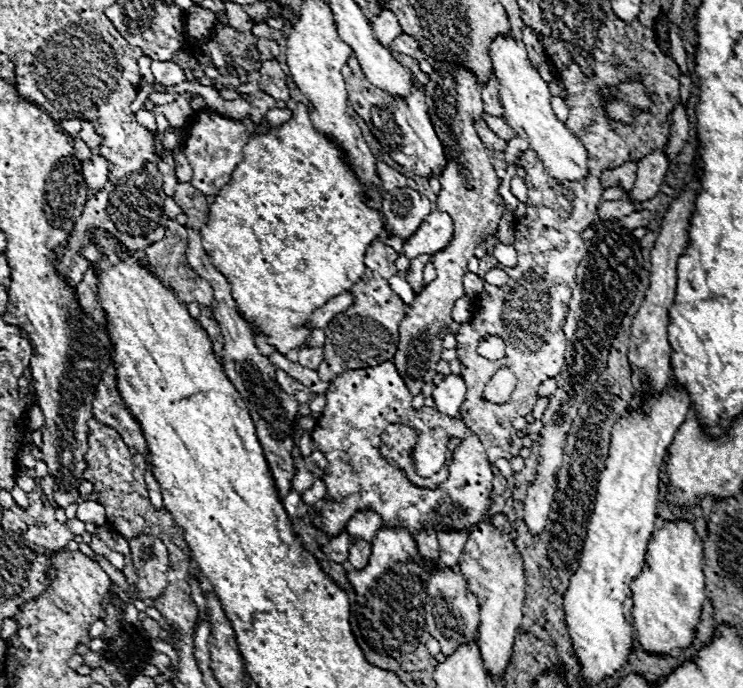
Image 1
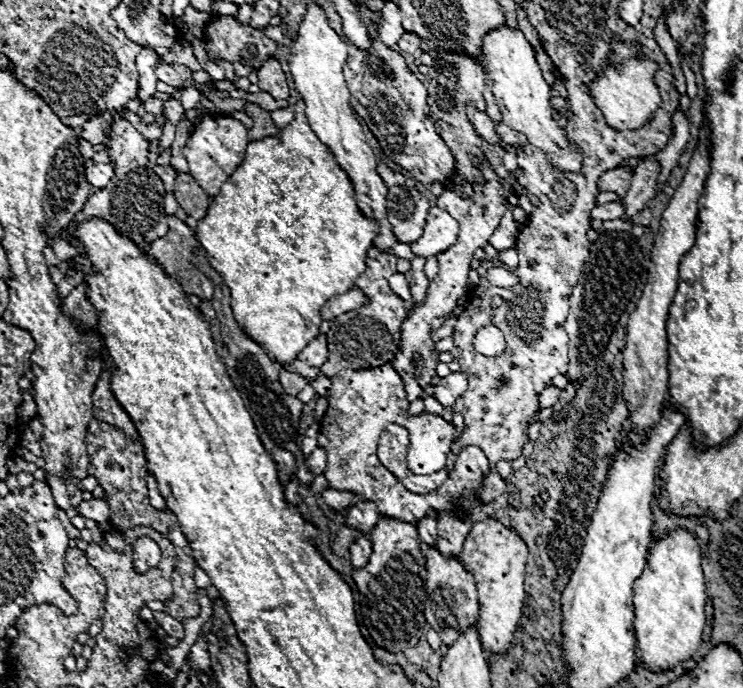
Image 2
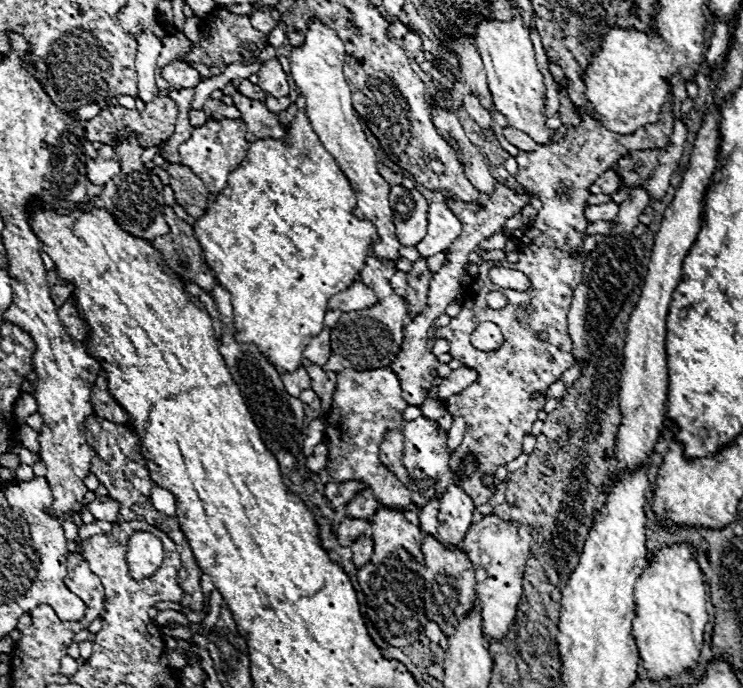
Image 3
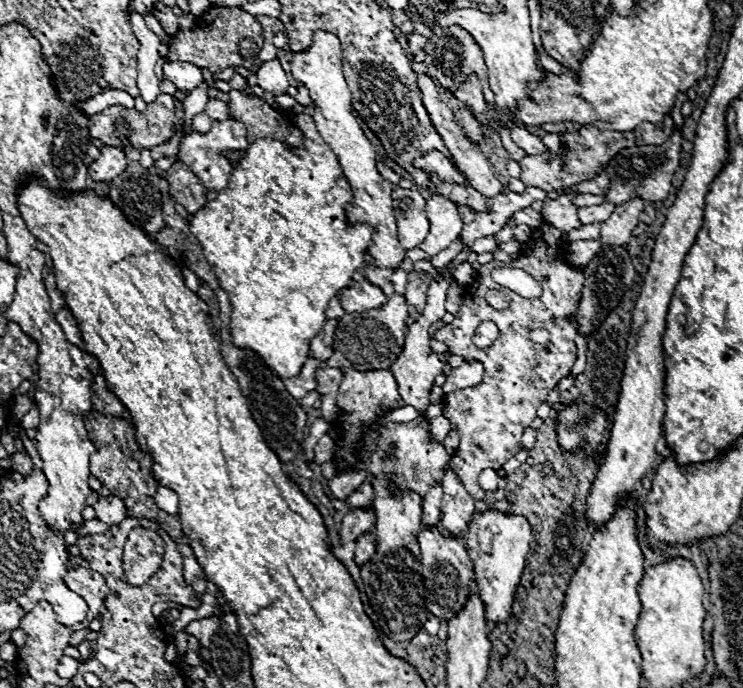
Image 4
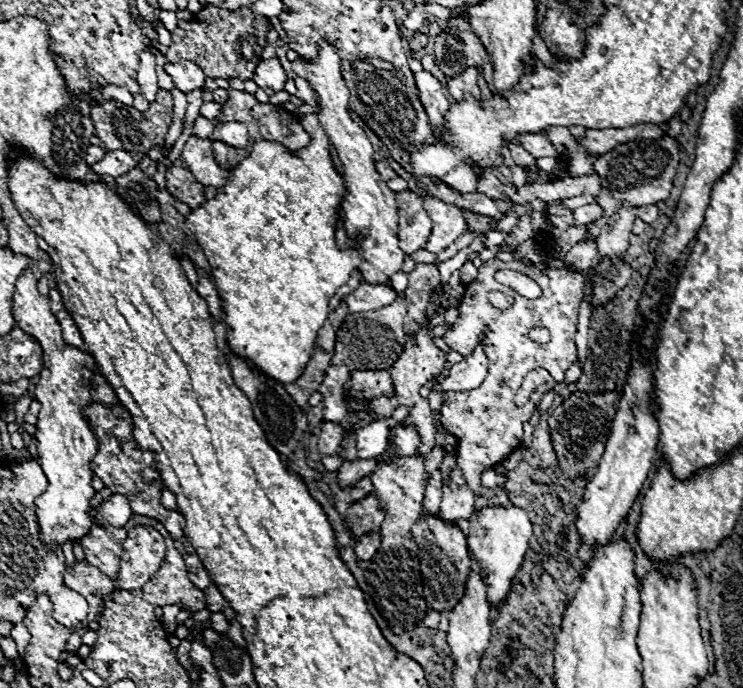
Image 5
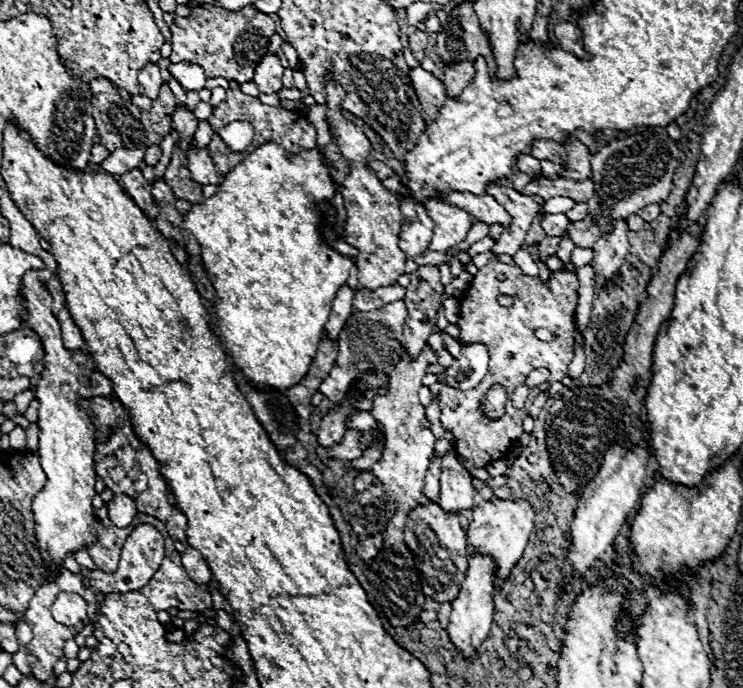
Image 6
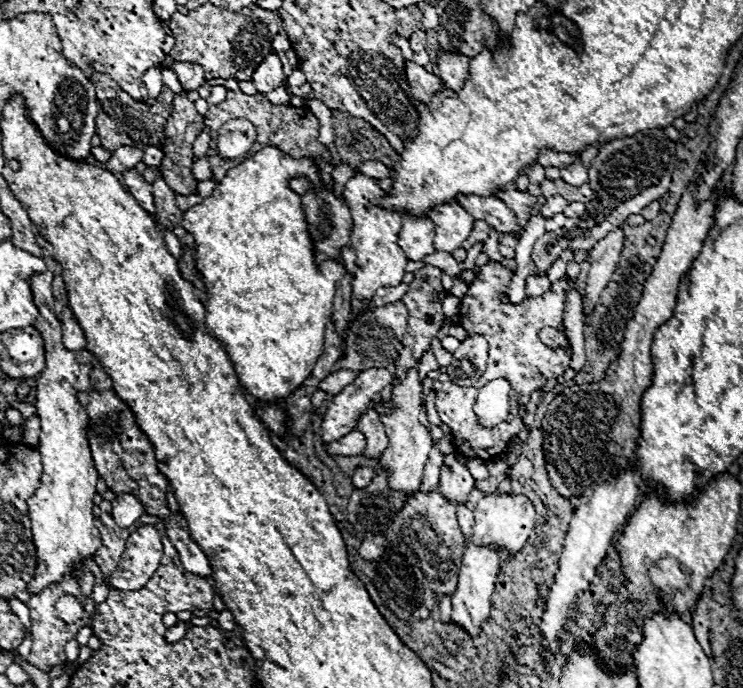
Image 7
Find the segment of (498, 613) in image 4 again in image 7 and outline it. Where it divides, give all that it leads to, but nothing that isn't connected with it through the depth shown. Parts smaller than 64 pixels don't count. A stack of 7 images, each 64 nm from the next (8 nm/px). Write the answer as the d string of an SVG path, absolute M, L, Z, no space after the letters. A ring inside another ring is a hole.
M486 494L478 506L474 508L474 526L472 526L472 540L476 544L498 544L502 550L508 550L510 554L518 552L536 522L536 512L534 506L530 502L530 498L526 498L524 494Z

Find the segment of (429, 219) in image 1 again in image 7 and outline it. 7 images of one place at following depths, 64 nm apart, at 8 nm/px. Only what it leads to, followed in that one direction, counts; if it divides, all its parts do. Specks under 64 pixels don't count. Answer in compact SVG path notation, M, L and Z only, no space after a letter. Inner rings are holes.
M456 202L432 208L428 218L434 220L434 248L440 252L454 252L456 248L460 248L474 226L474 218Z

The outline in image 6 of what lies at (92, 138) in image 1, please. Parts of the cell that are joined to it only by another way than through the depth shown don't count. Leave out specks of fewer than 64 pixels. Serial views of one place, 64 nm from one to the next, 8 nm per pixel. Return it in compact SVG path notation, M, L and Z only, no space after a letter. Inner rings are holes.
M94 78L90 80L92 96L94 96L94 120L96 120L96 130L98 136L102 138L102 146L110 152L116 148L142 148L146 150L152 144L160 144L168 134L170 134L170 114L174 110L174 96L158 98L156 104L148 110L142 110L134 106L130 100L124 100L118 94L118 88L110 84L106 78Z

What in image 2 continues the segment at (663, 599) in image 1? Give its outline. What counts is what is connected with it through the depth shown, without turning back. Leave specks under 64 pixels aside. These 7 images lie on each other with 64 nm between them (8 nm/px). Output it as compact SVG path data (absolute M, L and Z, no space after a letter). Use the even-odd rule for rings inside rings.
M678 528L670 532L666 538L660 538L654 544L650 544L648 564L642 576L634 582L634 632L646 668L650 668L652 672L664 672L690 660L698 652L702 642L702 630L706 626L704 604L706 604L706 588L700 566L700 546L696 538L688 530Z

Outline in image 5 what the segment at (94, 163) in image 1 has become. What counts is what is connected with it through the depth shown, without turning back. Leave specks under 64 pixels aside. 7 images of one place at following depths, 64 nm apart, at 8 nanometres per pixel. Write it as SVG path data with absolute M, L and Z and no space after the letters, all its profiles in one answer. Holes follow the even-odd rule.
M114 150L114 152L106 152L106 156L96 162L92 166L92 170L98 174L98 176L122 176L126 174L130 168L134 168L140 160L142 160L144 154L140 152L122 152L122 150Z

